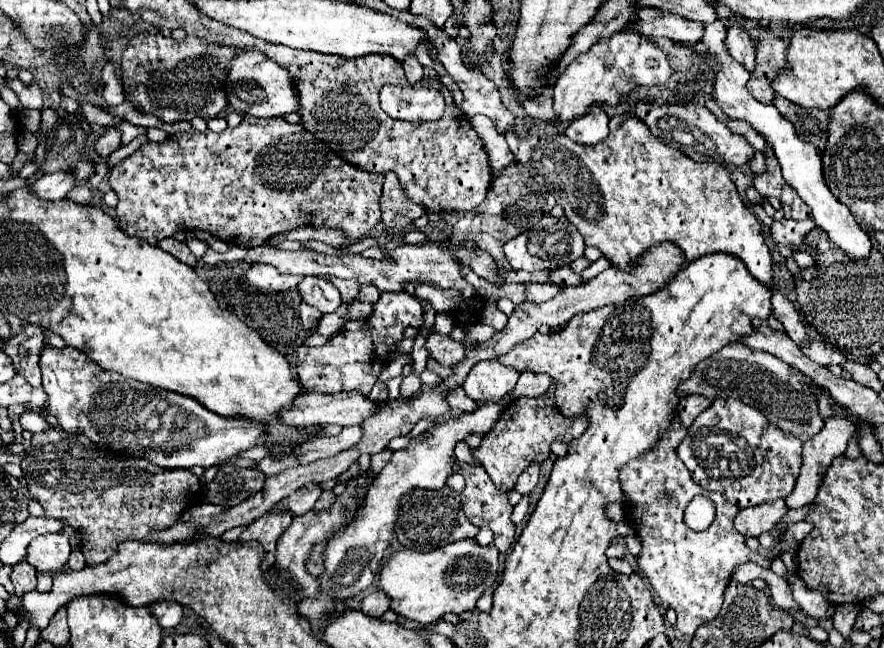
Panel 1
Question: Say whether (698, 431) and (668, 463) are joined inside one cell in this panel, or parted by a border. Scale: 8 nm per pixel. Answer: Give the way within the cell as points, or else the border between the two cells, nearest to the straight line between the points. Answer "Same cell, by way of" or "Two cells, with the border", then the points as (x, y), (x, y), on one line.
Two cells, with the border (687, 428), (686, 436), (677, 446), (677, 456), (689, 469), (693, 480), (699, 486), (702, 486), (705, 490), (722, 494), (731, 504), (737, 507)

